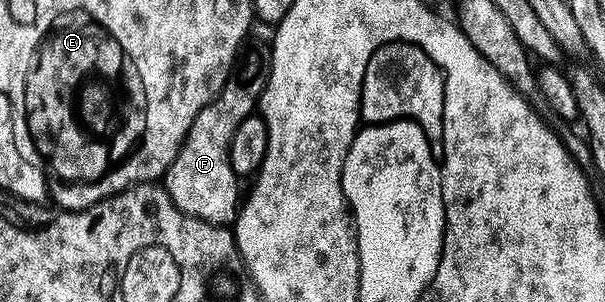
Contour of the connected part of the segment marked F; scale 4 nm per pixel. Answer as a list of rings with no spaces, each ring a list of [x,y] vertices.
[[[246,40],[237,52],[233,69],[217,97],[211,103],[207,103],[207,107],[203,107],[199,115],[195,115],[195,123],[191,123],[179,155],[173,160],[163,178],[165,190],[171,195],[175,207],[212,225],[229,227],[237,220],[239,178],[235,175],[229,158],[231,139],[235,135],[235,127],[239,127],[243,119],[254,116],[267,87],[267,79],[271,75],[273,50],[270,42],[253,40]]]

